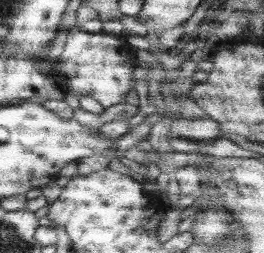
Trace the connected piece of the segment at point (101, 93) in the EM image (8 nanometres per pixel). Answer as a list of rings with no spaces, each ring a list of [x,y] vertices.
[[[71,30],[60,55],[62,65],[58,68],[56,82],[66,94],[71,92],[78,99],[80,96],[90,96],[100,102],[104,109],[119,102],[125,103],[126,94],[132,88],[132,72],[137,63],[132,52],[134,50],[130,50],[130,46],[116,36]]]

